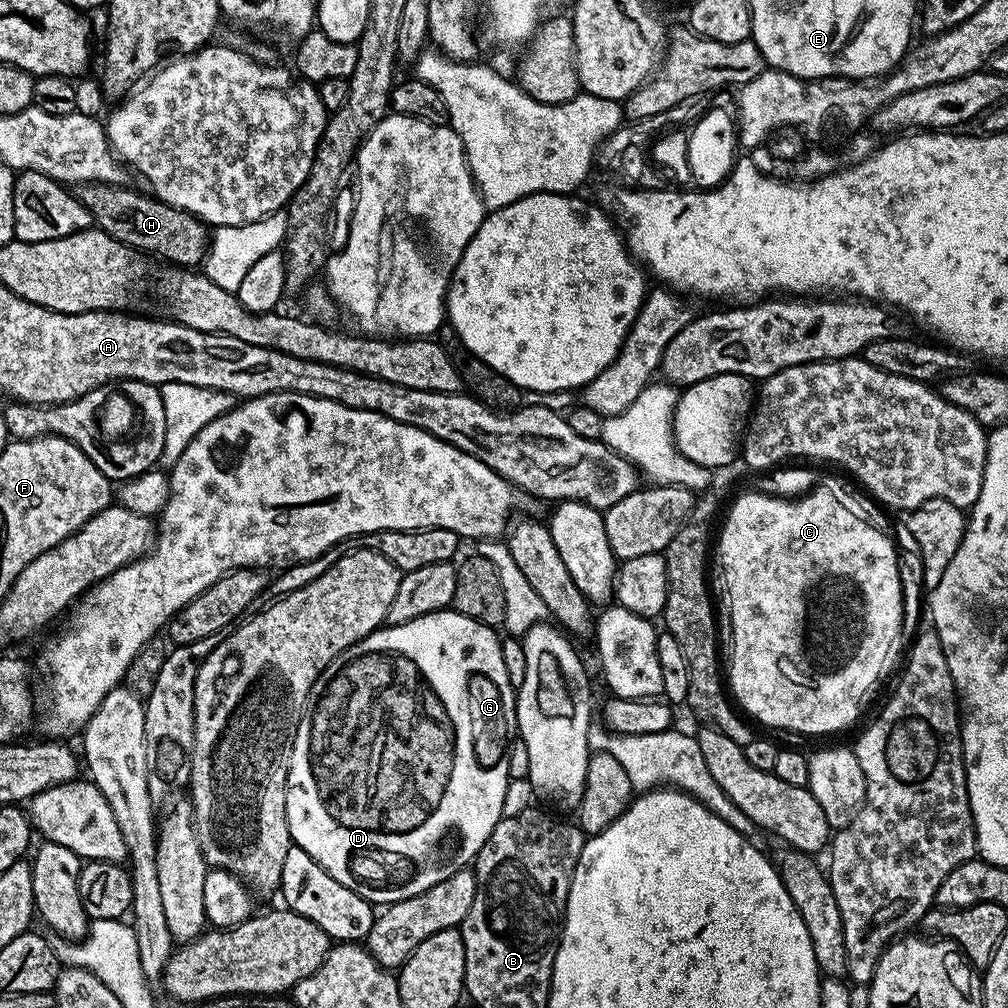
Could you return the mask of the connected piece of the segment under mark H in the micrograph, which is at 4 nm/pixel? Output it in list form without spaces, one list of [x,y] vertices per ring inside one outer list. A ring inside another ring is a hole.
[[[93,182],[79,185],[74,195],[80,199],[82,206],[86,206],[86,210],[90,210],[93,225],[126,247],[135,248],[141,254],[153,252],[154,255],[169,260],[172,266],[184,270],[203,265],[210,247],[209,225],[194,214],[170,206],[151,194],[135,192],[128,187]]]

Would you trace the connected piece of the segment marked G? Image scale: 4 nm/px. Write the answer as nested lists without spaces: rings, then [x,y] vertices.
[[[474,666],[472,672],[462,677],[464,700],[468,700],[468,720],[472,731],[472,758],[476,764],[496,764],[496,770],[509,780],[509,764],[506,761],[508,745],[515,739],[516,696],[508,672],[502,678],[490,678],[489,672],[481,672]]]

